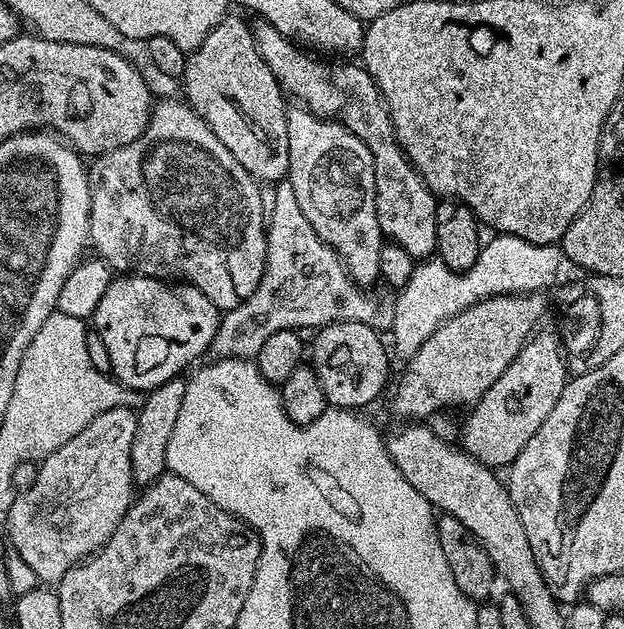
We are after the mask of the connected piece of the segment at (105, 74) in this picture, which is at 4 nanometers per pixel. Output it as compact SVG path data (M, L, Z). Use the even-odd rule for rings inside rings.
M76 45L76 137L68 144L77 153L95 159L126 143L134 143L152 118L154 98L142 75L122 55L102 47Z

